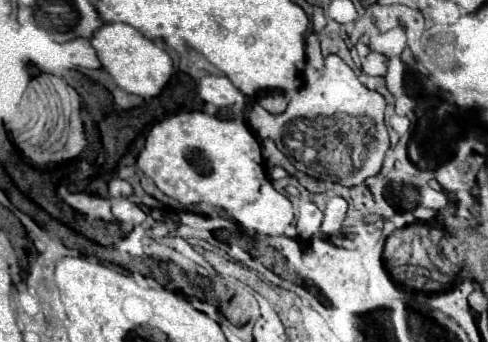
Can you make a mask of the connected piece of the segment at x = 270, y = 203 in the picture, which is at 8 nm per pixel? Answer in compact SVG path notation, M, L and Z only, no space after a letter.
M264 182L258 198L244 204L240 210L240 222L244 228L270 236L284 234L292 224L292 216L292 202L270 182Z

